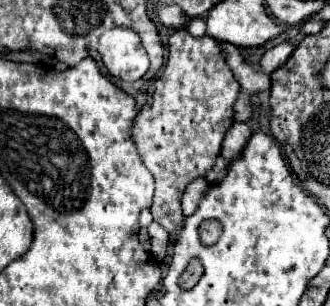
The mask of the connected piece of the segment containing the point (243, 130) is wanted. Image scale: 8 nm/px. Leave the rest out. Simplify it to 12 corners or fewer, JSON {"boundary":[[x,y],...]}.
{"boundary":[[233,123],[221,156],[232,161],[251,139],[247,123]]}

